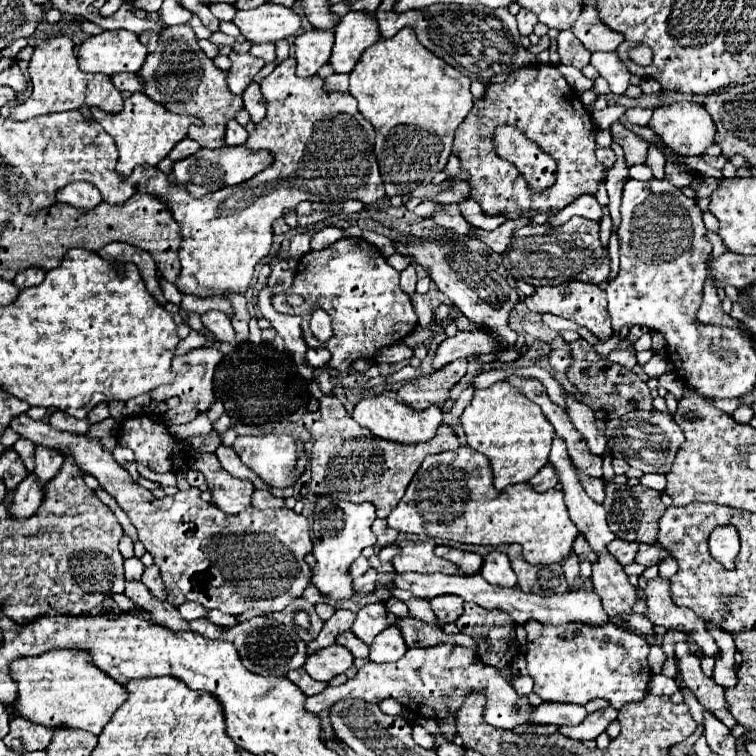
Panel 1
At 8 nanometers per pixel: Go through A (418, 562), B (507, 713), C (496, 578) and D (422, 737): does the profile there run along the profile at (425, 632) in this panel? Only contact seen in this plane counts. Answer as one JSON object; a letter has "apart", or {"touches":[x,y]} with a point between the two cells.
{"A":"apart","B":{"touches":[445,643]},"C":"apart","D":"apart"}

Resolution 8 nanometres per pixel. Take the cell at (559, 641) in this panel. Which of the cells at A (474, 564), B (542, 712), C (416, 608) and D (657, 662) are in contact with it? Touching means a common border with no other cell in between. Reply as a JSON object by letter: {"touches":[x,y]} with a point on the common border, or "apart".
{"A":"apart","B":{"touches":[564,702]},"C":"apart","D":{"touches":[647,662]}}

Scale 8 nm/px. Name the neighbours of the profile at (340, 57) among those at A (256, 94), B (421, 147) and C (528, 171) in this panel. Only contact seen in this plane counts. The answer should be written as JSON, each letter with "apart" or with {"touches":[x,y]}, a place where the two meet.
{"A":"apart","B":{"touches":[361,55]},"C":"apart"}

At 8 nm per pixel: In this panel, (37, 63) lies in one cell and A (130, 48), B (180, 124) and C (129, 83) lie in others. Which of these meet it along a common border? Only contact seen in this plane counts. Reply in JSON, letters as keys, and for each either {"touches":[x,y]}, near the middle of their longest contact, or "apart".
{"A":{"touches":[86,71]},"B":{"touches":[109,112]},"C":{"touches":[113,85]}}

